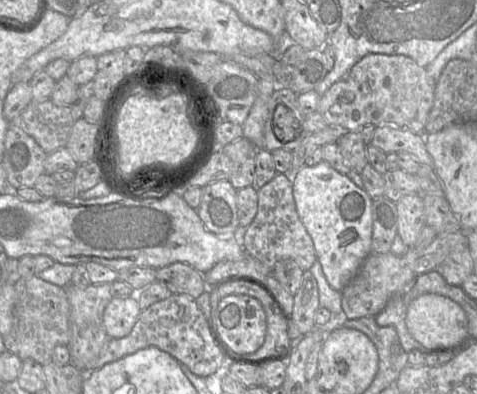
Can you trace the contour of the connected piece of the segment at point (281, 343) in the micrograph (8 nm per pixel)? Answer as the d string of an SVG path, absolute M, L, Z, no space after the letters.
M238 281L227 284L225 291L243 294L258 299L266 313L267 331L265 341L254 353L247 354L249 358L265 358L274 354L286 353L291 347L288 335L289 319L281 303L268 286L252 282Z

